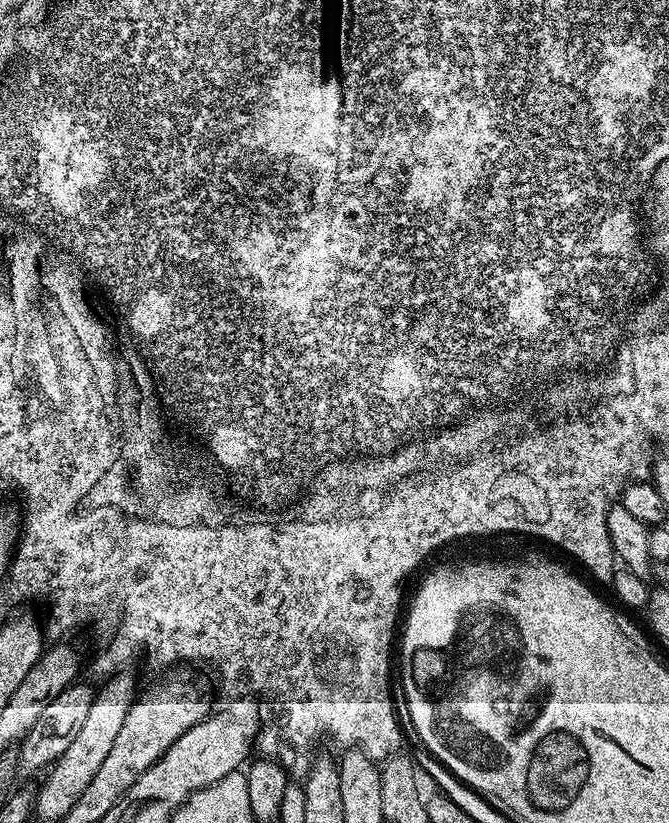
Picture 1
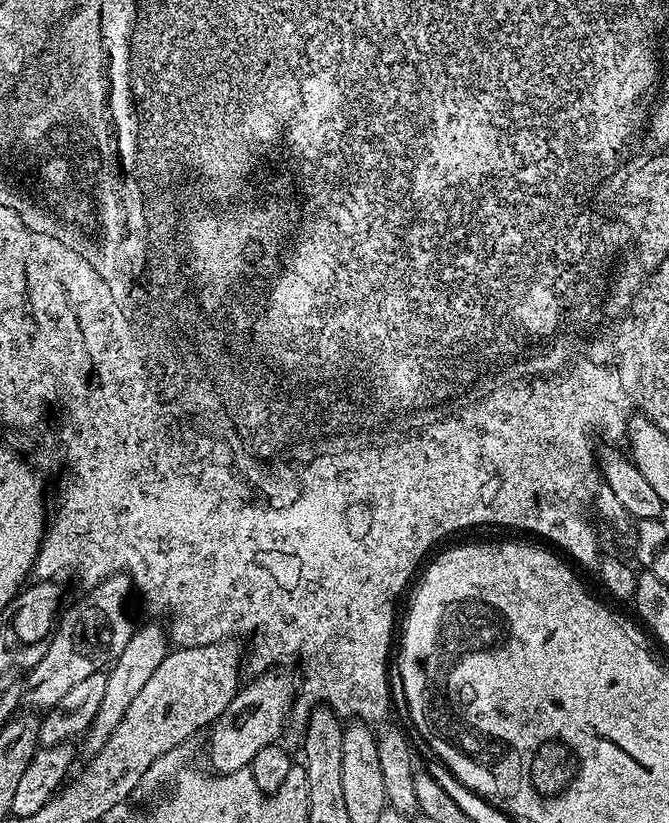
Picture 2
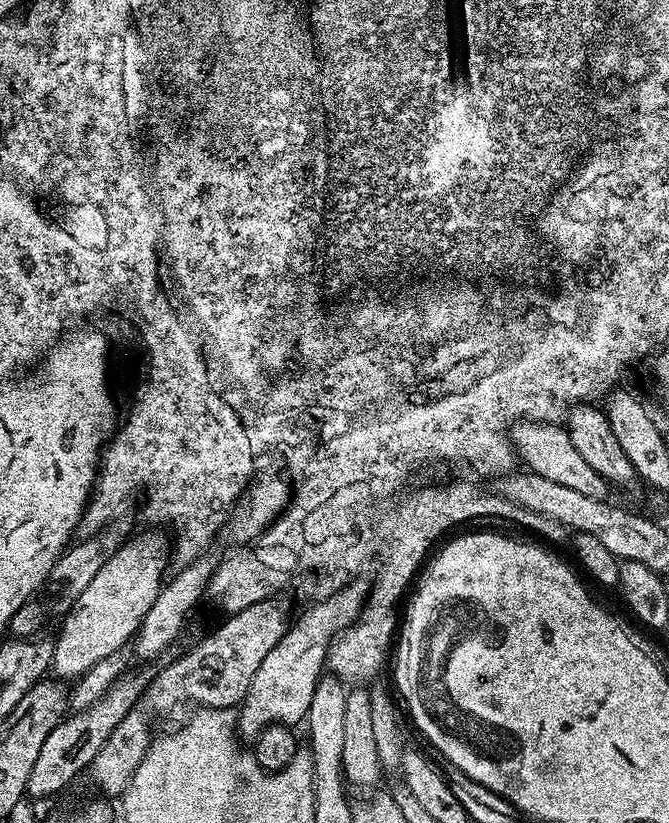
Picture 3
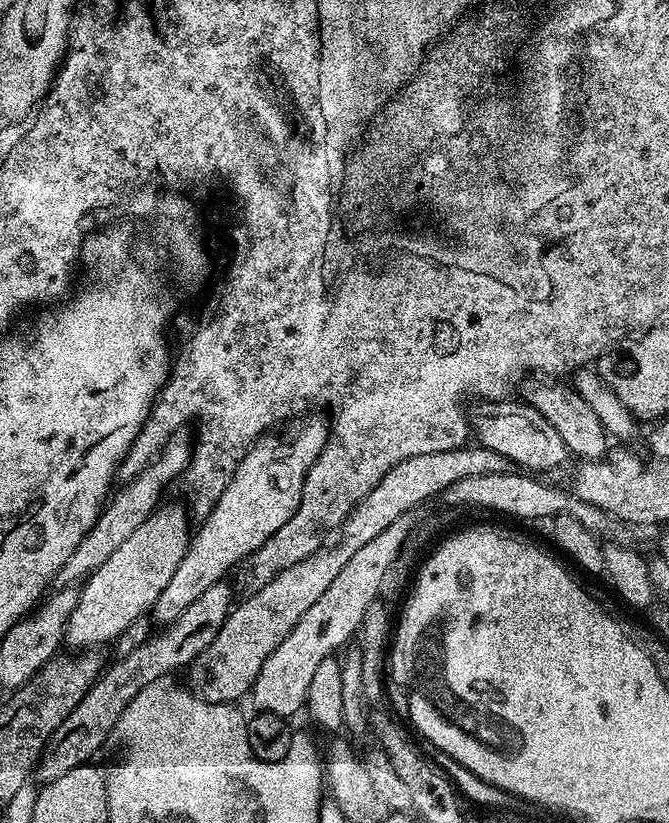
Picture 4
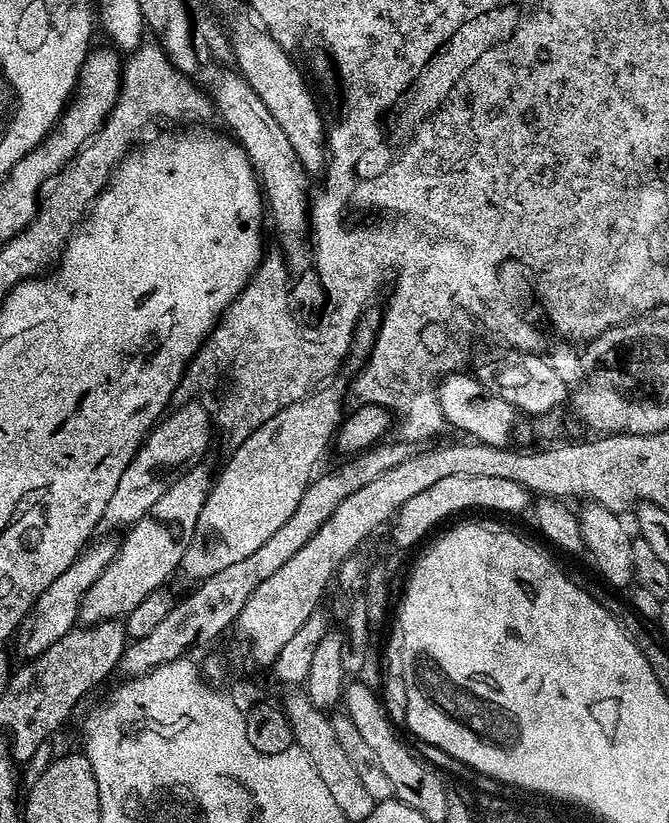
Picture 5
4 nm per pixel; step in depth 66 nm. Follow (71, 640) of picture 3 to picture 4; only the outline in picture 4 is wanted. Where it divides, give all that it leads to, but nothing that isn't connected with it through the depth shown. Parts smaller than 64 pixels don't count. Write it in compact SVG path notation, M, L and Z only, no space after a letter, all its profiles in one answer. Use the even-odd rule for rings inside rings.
M161 503L150 518L98 566L79 589L78 606L70 614L64 644L72 650L96 650L99 644L111 645L139 616L152 611L152 603L166 590L166 582L178 570L178 562L188 553L190 512L183 503Z

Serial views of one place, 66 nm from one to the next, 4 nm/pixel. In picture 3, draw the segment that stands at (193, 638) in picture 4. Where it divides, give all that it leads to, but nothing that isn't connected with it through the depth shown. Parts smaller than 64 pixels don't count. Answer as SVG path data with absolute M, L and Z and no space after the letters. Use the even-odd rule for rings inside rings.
M150 666L136 674L125 674L115 680L106 693L84 711L67 715L58 726L50 732L42 744L34 767L30 770L26 794L31 799L48 798L62 791L79 773L80 775L92 764L106 739L130 712L137 700L144 695L148 682L155 676L155 669ZM152 668L152 669L150 669ZM34 797L34 798L33 798Z

